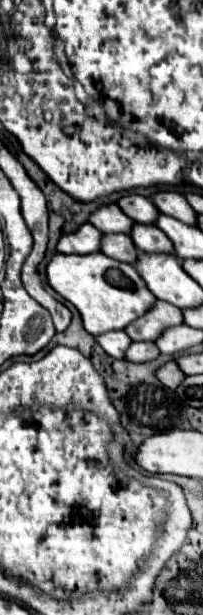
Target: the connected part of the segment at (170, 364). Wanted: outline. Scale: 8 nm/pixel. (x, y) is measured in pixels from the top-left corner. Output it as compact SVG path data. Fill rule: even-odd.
M167 361L167 363L163 363L163 365L155 371L155 377L157 377L165 387L175 389L175 387L181 383L181 377L185 377L185 375L181 373L181 369L177 369L175 361Z

